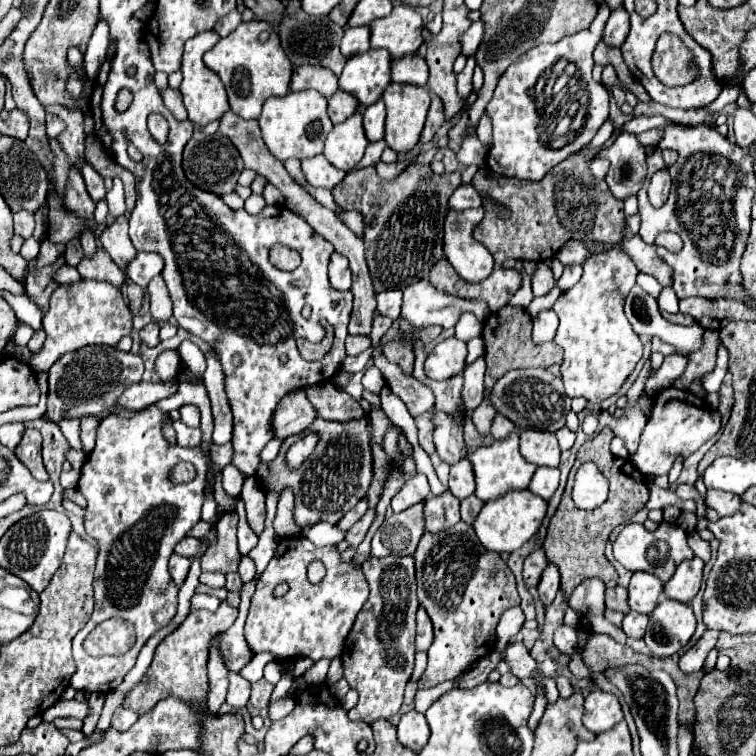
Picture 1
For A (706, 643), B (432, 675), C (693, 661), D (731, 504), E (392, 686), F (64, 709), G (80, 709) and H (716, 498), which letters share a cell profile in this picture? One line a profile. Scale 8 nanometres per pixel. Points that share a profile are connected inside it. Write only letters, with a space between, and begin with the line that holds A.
A C
B
D H
E
F G

